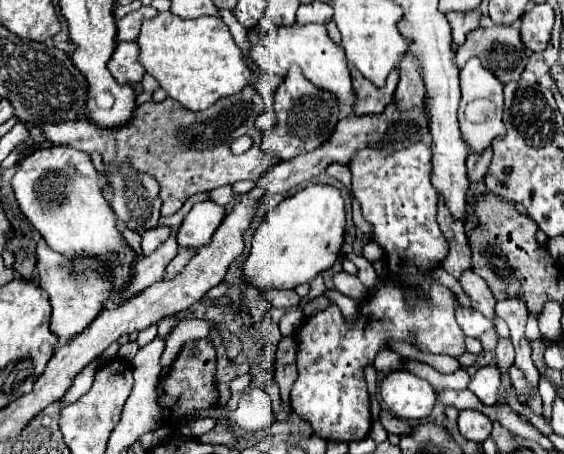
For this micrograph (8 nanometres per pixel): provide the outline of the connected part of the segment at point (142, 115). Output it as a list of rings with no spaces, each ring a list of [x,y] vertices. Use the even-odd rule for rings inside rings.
[[[244,87],[240,93],[226,97],[206,109],[204,113],[188,113],[172,97],[156,103],[142,103],[134,119],[120,129],[96,129],[90,121],[68,121],[56,125],[40,125],[48,143],[74,147],[84,153],[100,153],[104,165],[122,165],[124,159],[130,159],[130,165],[140,173],[150,173],[158,185],[162,199],[162,215],[174,215],[182,203],[202,191],[212,191],[222,185],[232,185],[242,179],[258,181],[266,169],[278,163],[276,157],[270,157],[260,149],[262,131],[256,129],[254,121],[264,111],[264,97],[254,87]],[[250,135],[254,145],[242,155],[230,151],[230,141]]]

